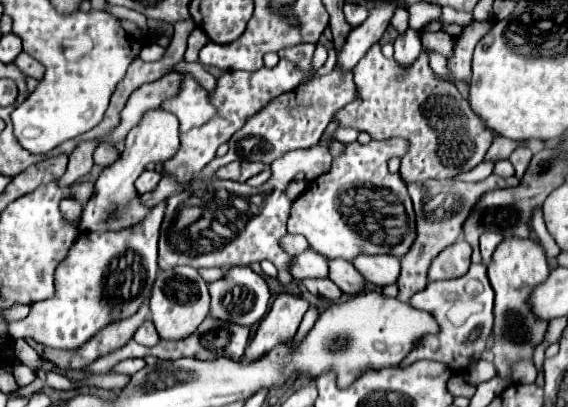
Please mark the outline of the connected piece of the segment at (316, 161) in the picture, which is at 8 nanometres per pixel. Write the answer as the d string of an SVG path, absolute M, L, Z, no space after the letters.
M320 141L318 145L310 149L300 149L300 151L288 151L284 157L272 161L270 165L270 179L260 185L260 187L248 187L246 183L238 181L222 181L222 179L208 179L202 183L192 185L192 189L180 191L166 201L166 213L160 229L160 255L158 255L158 265L160 269L172 269L176 265L190 265L190 267L234 267L234 265L248 265L252 261L272 261L278 269L278 283L284 291L290 291L290 285L294 283L294 277L290 275L290 267L294 257L284 251L280 245L282 237L288 233L286 223L290 217L292 209L292 199L286 195L286 189L290 181L298 175L304 173L308 181L316 179L320 173L326 173L332 165L332 155L328 153L328 141Z

